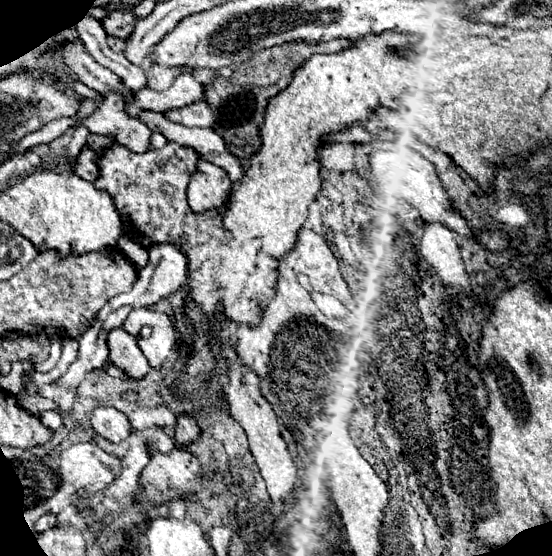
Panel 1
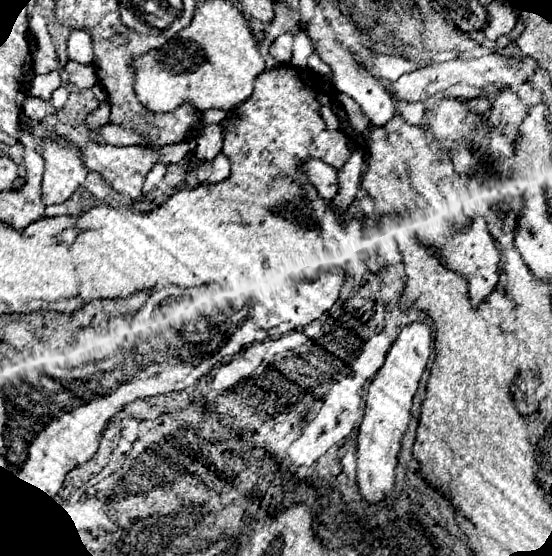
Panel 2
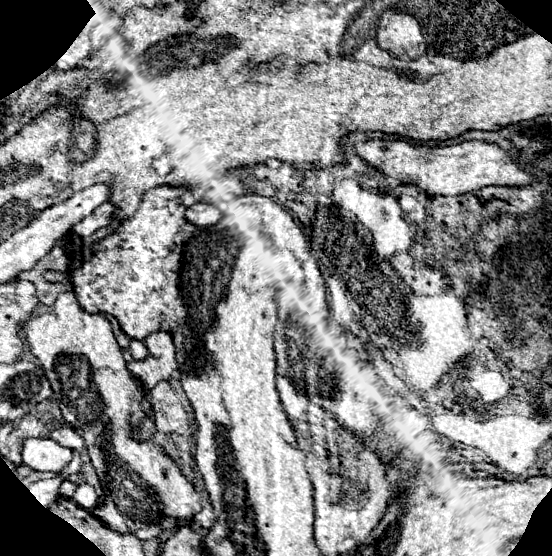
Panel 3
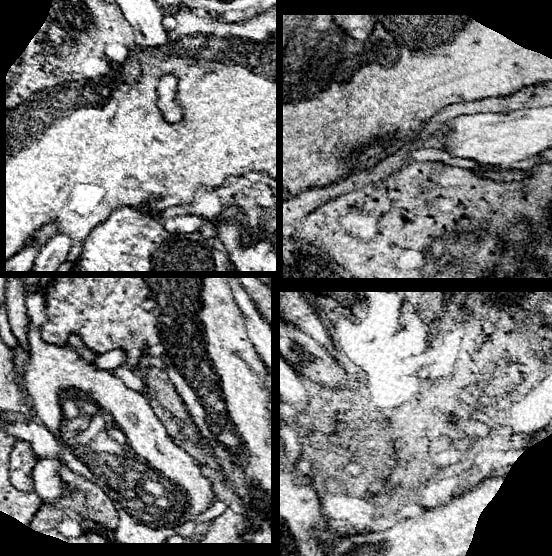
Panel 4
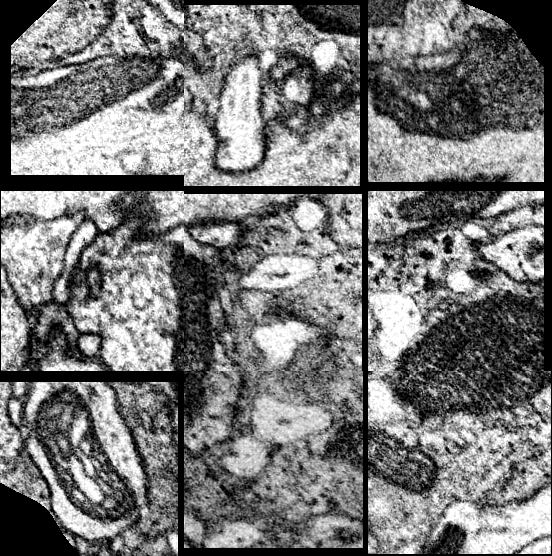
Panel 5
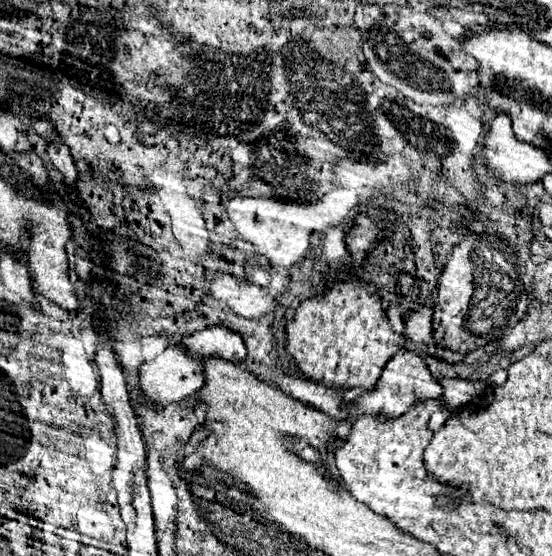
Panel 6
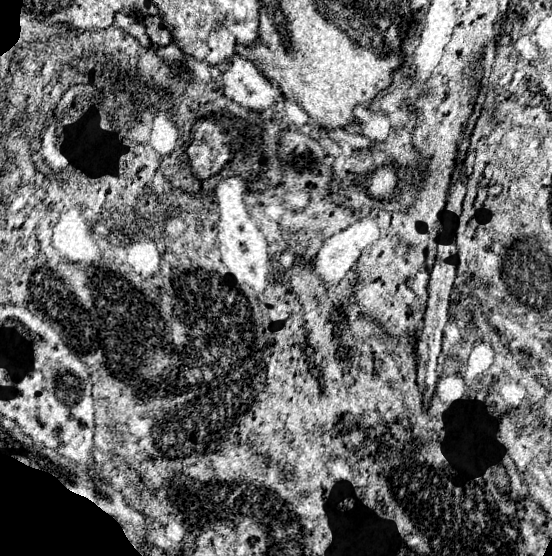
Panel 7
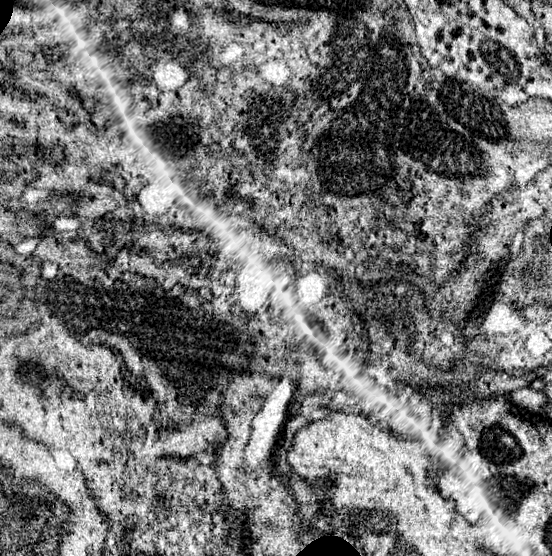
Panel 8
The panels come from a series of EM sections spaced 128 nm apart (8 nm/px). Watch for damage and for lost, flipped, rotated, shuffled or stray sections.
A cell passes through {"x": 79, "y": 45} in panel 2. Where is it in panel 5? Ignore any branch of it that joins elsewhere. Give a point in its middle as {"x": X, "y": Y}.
{"x": 14, "y": 407}

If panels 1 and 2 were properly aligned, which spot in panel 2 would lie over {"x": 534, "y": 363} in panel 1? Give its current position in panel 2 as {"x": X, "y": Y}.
{"x": 276, "y": 541}

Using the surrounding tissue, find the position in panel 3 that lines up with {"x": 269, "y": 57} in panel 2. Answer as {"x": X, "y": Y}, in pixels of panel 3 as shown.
{"x": 62, "y": 291}

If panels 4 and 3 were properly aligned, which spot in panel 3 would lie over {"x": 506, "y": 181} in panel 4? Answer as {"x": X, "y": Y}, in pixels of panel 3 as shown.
{"x": 527, "y": 205}

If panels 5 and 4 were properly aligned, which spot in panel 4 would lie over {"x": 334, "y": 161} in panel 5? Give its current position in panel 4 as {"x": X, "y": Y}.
{"x": 269, "y": 119}

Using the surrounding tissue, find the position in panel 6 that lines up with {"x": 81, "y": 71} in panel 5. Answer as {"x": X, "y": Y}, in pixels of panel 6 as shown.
{"x": 239, "y": 555}

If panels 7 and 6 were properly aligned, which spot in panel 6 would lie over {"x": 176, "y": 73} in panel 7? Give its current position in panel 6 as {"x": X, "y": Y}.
{"x": 419, "y": 380}

